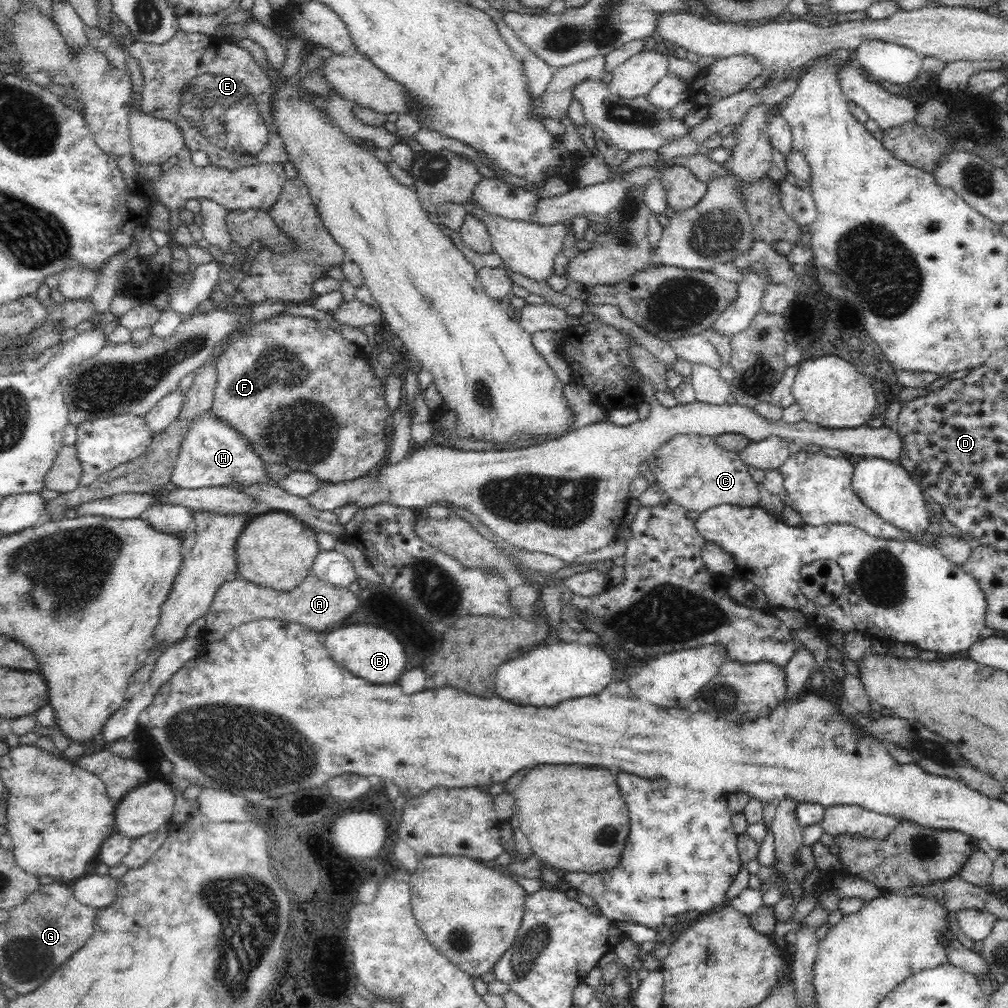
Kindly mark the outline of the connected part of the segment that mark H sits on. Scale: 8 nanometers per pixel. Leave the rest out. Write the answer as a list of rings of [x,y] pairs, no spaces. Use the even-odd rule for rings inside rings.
[[[207,413],[192,422],[178,460],[174,465],[170,484],[176,488],[198,489],[206,487],[236,487],[251,483],[272,485],[271,480],[264,474],[264,462],[254,455],[249,443],[237,434],[228,424],[223,424],[212,414]]]

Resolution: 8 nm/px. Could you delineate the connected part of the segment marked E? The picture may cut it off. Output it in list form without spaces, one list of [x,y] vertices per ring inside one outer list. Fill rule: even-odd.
[[[179,29],[178,32],[166,43],[157,45],[145,43],[142,41],[133,41],[125,45],[126,56],[132,57],[141,71],[141,78],[143,81],[142,90],[140,90],[140,106],[139,110],[147,115],[156,117],[160,120],[168,120],[170,123],[174,123],[184,141],[184,146],[188,147],[190,154],[203,150],[208,155],[210,163],[220,168],[228,170],[236,170],[244,167],[256,166],[259,164],[270,163],[284,163],[288,162],[288,155],[286,149],[284,149],[284,143],[282,139],[278,137],[276,129],[272,124],[272,115],[270,115],[270,94],[272,94],[272,85],[270,85],[270,78],[265,72],[255,63],[253,56],[248,51],[242,49],[234,42],[230,42],[228,39],[216,39],[210,35],[206,35],[199,32],[186,33]]]

